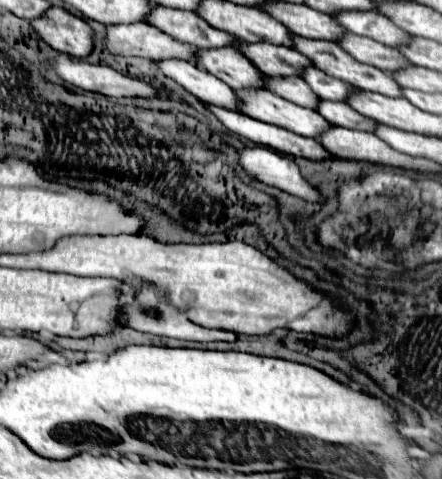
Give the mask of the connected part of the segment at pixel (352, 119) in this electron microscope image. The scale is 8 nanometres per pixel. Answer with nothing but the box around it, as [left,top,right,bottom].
[317,101,373,131]

